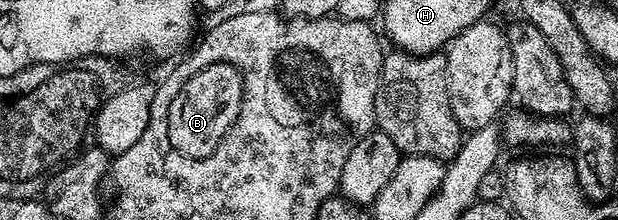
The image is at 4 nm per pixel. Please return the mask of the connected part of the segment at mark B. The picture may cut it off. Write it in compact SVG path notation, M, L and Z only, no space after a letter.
M213 63L198 71L181 87L168 110L168 131L172 148L185 157L199 160L215 152L243 100L243 78L230 63Z

